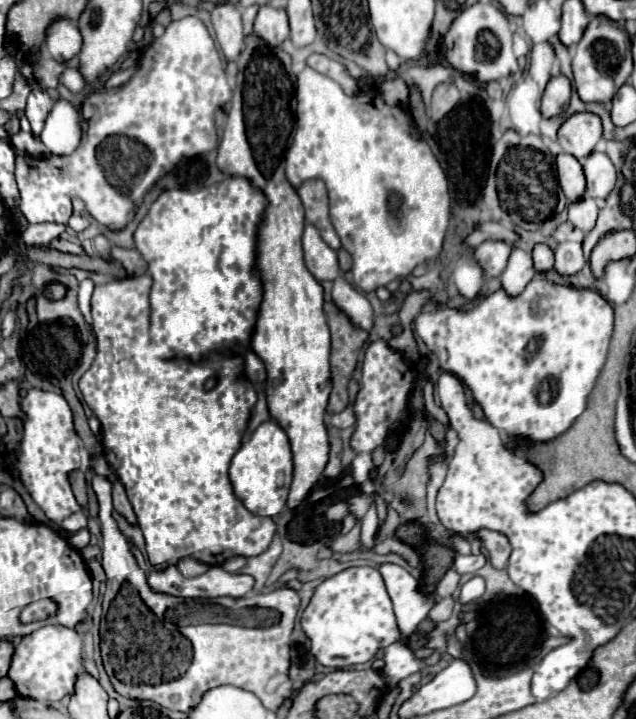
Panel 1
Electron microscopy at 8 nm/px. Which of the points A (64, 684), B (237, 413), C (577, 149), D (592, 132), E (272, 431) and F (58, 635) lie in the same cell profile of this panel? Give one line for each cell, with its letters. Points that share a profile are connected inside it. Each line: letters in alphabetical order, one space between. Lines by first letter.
A F
B
C D
E

